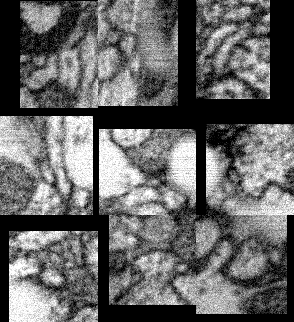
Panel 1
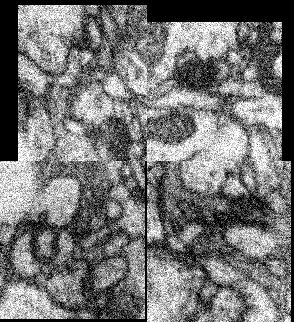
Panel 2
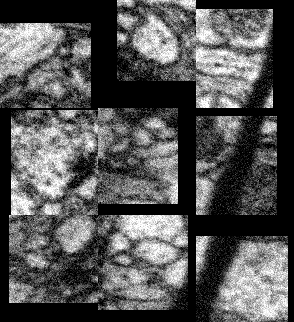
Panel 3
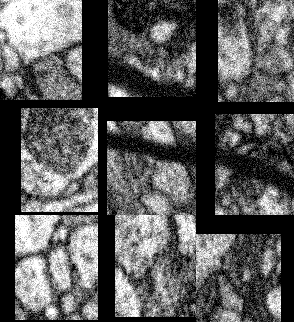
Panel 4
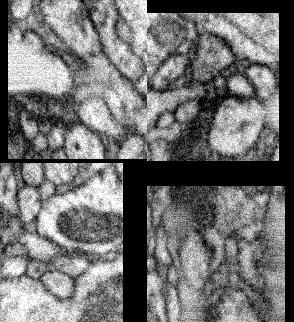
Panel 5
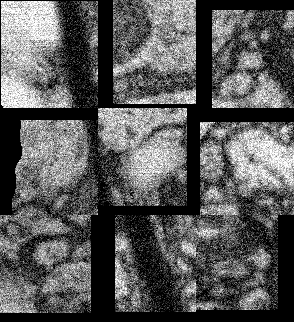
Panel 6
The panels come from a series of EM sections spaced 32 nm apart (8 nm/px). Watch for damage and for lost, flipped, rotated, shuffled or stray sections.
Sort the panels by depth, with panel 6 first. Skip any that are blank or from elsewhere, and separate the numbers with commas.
6, 4, 1, 3, 2, 5

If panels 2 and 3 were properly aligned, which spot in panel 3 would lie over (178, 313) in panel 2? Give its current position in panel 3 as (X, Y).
(15, 161)

